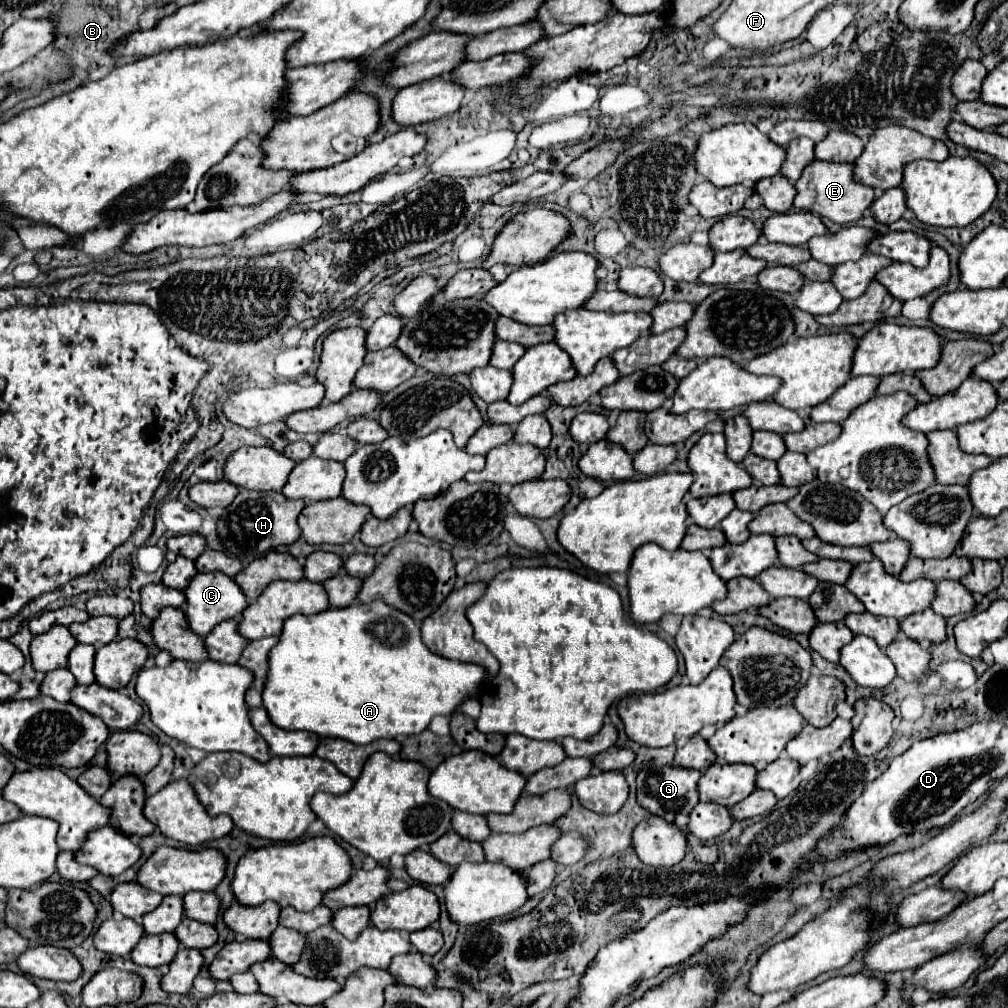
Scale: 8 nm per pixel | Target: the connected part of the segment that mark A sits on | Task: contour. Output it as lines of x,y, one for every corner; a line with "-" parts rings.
373,601
373,603
353,603
349,607
343,609
327,609
315,615
293,615
285,621
283,625
283,633
279,637
279,643
271,649
269,653
269,677
265,683
265,695
263,695
263,705
271,717
271,721
281,727
281,729
303,729
303,731
313,731
317,735
331,735
331,737
341,737
347,739
355,745
367,745
371,741
377,739
395,739
397,735
419,735
423,733
431,719
437,715
451,715
463,701
467,699
477,699
481,695
481,689
485,685
485,677
487,671
481,665
473,665
473,663
461,663
461,661
453,661
453,659
445,659
433,651
429,651
429,647
425,647
423,639
421,639
421,629
419,625
413,621
413,617
387,607
385,601

